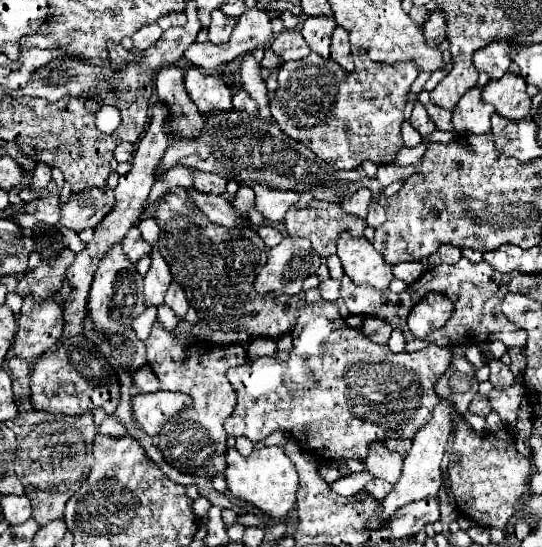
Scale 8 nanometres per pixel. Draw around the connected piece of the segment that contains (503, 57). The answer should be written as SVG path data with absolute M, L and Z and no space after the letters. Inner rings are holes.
M496 41L496 43L490 43L482 49L478 49L472 55L472 63L474 63L474 67L478 67L478 71L484 71L490 79L500 79L512 63L508 59L508 51L522 49L522 47L524 45L508 45L504 41Z

